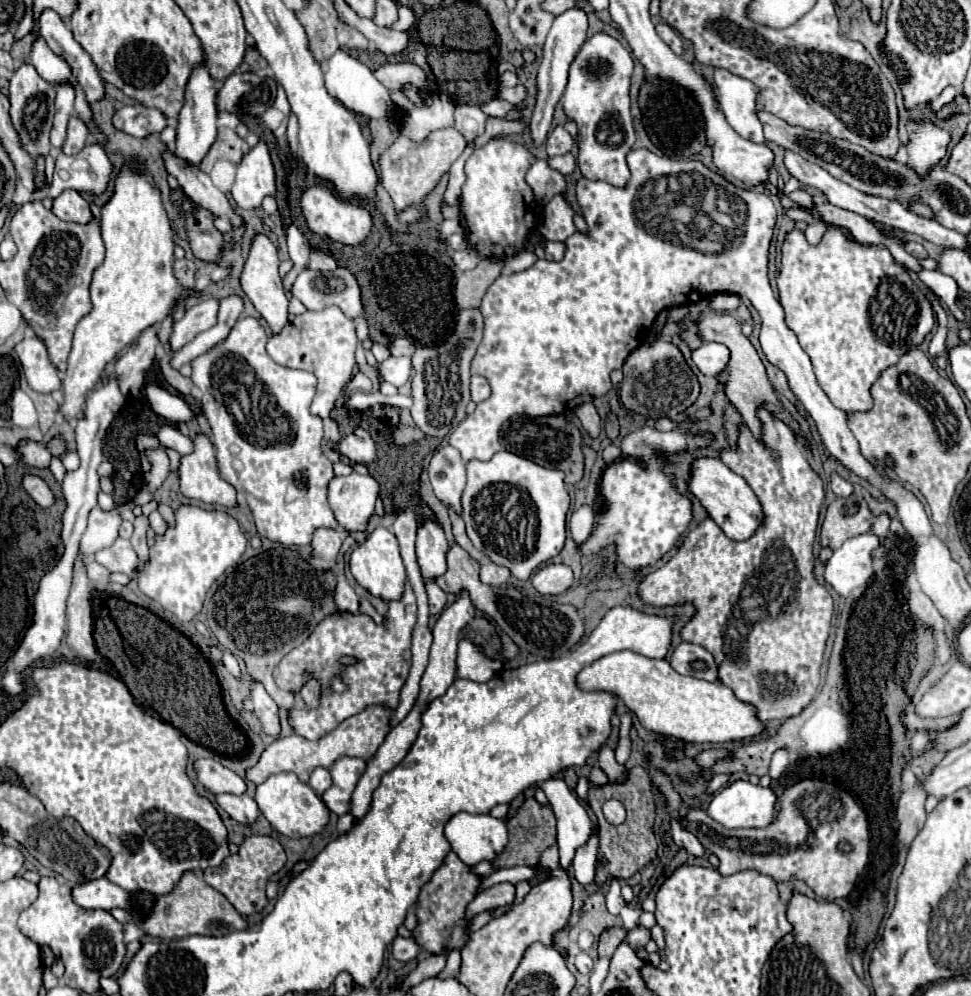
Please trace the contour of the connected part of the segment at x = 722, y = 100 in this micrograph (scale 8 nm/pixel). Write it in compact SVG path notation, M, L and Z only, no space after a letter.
M715 70L715 86L721 110L725 112L731 128L745 140L763 144L763 126L755 114L755 84L731 74L729 70Z

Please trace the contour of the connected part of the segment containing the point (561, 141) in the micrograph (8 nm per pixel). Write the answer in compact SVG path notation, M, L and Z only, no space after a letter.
M557 126L553 132L549 132L547 136L547 154L549 158L553 156L561 156L573 150L573 138L569 132L563 130L563 126Z

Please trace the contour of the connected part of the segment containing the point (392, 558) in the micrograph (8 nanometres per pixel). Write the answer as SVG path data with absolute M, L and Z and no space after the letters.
M383 526L375 528L371 532L371 536L359 548L355 548L351 552L349 566L351 566L351 572L357 580L357 584L363 586L365 590L369 590L371 596L387 600L387 602L399 600L403 596L407 574L405 574L405 566L403 566L403 560L401 560L401 554L399 554L397 538L387 528L383 528Z

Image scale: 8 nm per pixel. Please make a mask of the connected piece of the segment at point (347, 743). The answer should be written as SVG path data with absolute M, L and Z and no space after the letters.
M373 704L367 706L363 712L343 720L331 734L323 736L321 740L305 740L297 734L289 736L289 738L279 738L275 740L261 756L259 764L251 770L247 770L247 778L255 784L265 782L271 774L279 774L279 772L295 772L299 776L301 782L309 782L309 776L315 768L323 766L323 768L331 768L331 764L341 758L341 756L357 756L363 760L369 760L375 756L377 748L383 744L387 732L391 730L389 720L393 716L393 710L381 704Z

